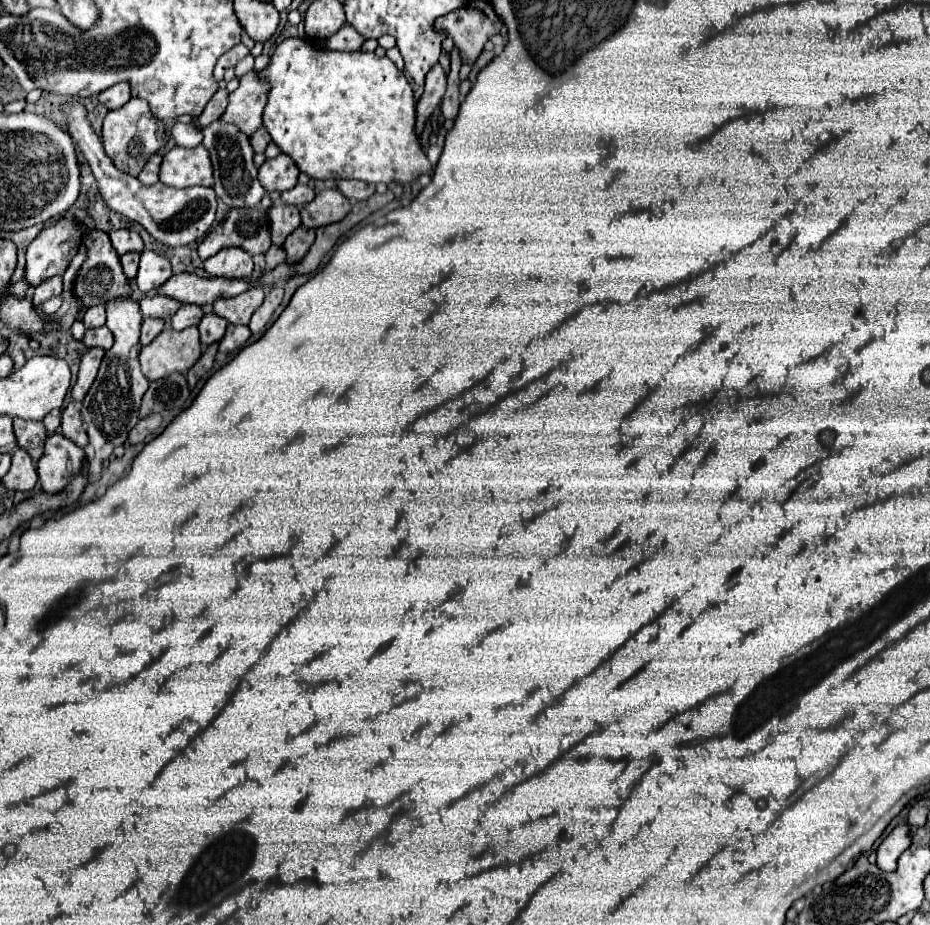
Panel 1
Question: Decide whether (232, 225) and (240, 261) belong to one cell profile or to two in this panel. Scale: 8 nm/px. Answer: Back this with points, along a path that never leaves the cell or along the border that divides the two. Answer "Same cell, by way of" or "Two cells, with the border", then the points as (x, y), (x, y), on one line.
Two cells, with the border (204, 261), (207, 261), (211, 256), (217, 254), (219, 250), (230, 247), (242, 248), (245, 252), (248, 252), (249, 254), (253, 255)

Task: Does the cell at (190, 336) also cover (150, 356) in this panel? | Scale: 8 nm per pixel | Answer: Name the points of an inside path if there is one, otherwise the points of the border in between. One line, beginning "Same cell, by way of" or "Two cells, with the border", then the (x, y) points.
Same cell, by way of (169, 351)

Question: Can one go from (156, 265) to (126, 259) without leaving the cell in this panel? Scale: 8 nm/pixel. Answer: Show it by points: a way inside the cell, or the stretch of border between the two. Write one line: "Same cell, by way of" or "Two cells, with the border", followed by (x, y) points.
Two cells, with the border (135, 279), (140, 264), (140, 253)

